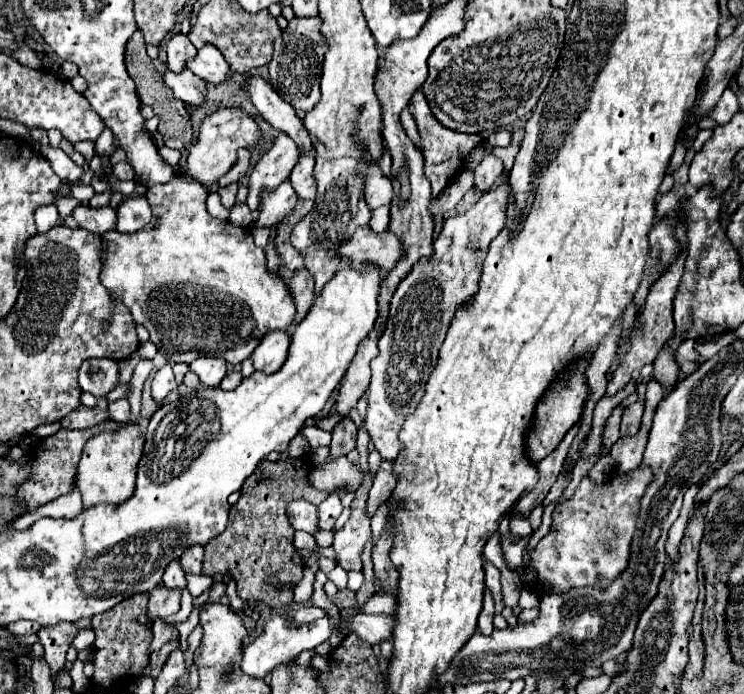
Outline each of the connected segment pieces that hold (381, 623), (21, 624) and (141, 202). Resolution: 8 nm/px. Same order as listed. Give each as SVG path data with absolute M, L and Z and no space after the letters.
M359 613L351 619L349 631L357 633L361 639L365 639L371 645L381 645L383 641L389 641L393 635L395 617L393 615L365 615Z
M17 621L13 625L7 625L7 631L13 635L29 635L29 633L37 633L41 627L37 623L29 623L29 621Z
M127 197L117 209L117 231L119 233L135 233L145 227L151 219L151 207L145 197Z

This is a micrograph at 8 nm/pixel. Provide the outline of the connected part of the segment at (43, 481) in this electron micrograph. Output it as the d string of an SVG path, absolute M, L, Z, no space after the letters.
M107 419L105 423L99 423L97 427L91 427L91 429L85 429L85 431L59 429L55 435L45 437L45 441L37 449L33 449L35 461L33 461L31 479L27 479L25 483L19 485L19 497L25 501L27 511L33 511L33 509L37 509L37 507L61 497L61 495L67 495L73 489L73 477L77 473L77 463L81 459L81 453L83 453L83 447L85 447L87 439L91 439L93 435L103 433L103 431L115 431L121 425L123 423Z

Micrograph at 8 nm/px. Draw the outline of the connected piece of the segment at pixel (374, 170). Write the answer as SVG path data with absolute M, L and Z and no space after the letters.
M359 163L357 165L357 173L359 175L365 175L365 181L363 181L363 197L365 197L369 209L377 209L381 205L391 205L393 185L381 173L381 169L377 165L375 167L369 167L365 163Z

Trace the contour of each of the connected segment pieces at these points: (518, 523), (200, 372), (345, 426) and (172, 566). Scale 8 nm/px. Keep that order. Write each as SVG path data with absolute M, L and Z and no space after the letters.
M519 515L517 517L511 517L509 531L511 531L511 539L515 539L515 537L529 537L533 533L529 521L523 519L523 517L519 517Z
M197 357L189 363L189 369L201 379L207 387L217 387L227 373L227 363L221 357Z
M339 421L337 425L335 425L335 429L333 429L333 439L331 439L331 445L329 445L329 461L335 461L335 459L339 459L339 457L345 457L353 447L355 447L355 443L357 443L357 439L355 439L355 435L357 435L357 429L355 429L355 425L353 425L353 421Z
M179 561L169 563L169 567L165 569L165 575L163 575L163 583L165 583L165 587L169 587L169 589L179 589L179 591L183 591L183 589L187 587L185 573L183 573Z

